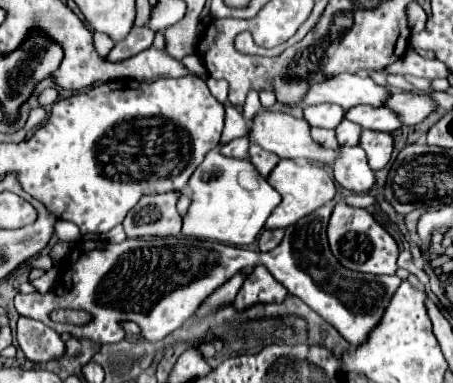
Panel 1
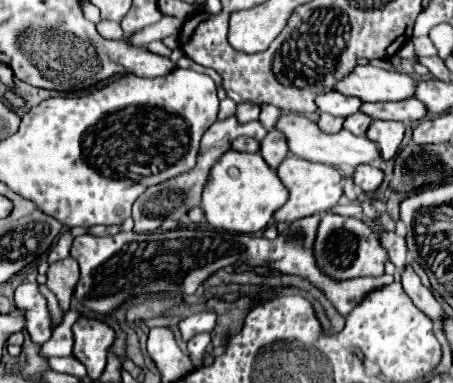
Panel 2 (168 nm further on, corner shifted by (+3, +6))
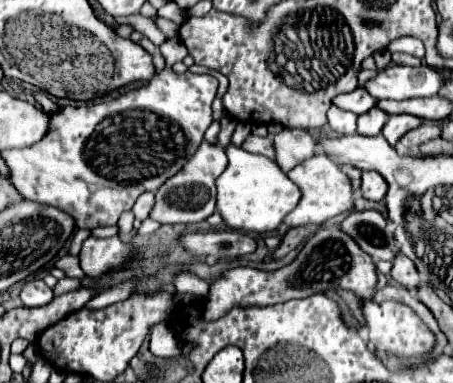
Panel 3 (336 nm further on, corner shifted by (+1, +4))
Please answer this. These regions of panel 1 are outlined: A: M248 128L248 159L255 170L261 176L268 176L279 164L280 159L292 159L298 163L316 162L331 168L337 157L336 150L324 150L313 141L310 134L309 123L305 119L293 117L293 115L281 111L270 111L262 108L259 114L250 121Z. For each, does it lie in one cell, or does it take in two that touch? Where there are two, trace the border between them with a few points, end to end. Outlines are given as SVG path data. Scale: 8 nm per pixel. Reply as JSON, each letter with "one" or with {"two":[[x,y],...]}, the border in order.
{"A":{"two":[[250,142],[252,141],[265,150],[274,152],[280,158]]}}

